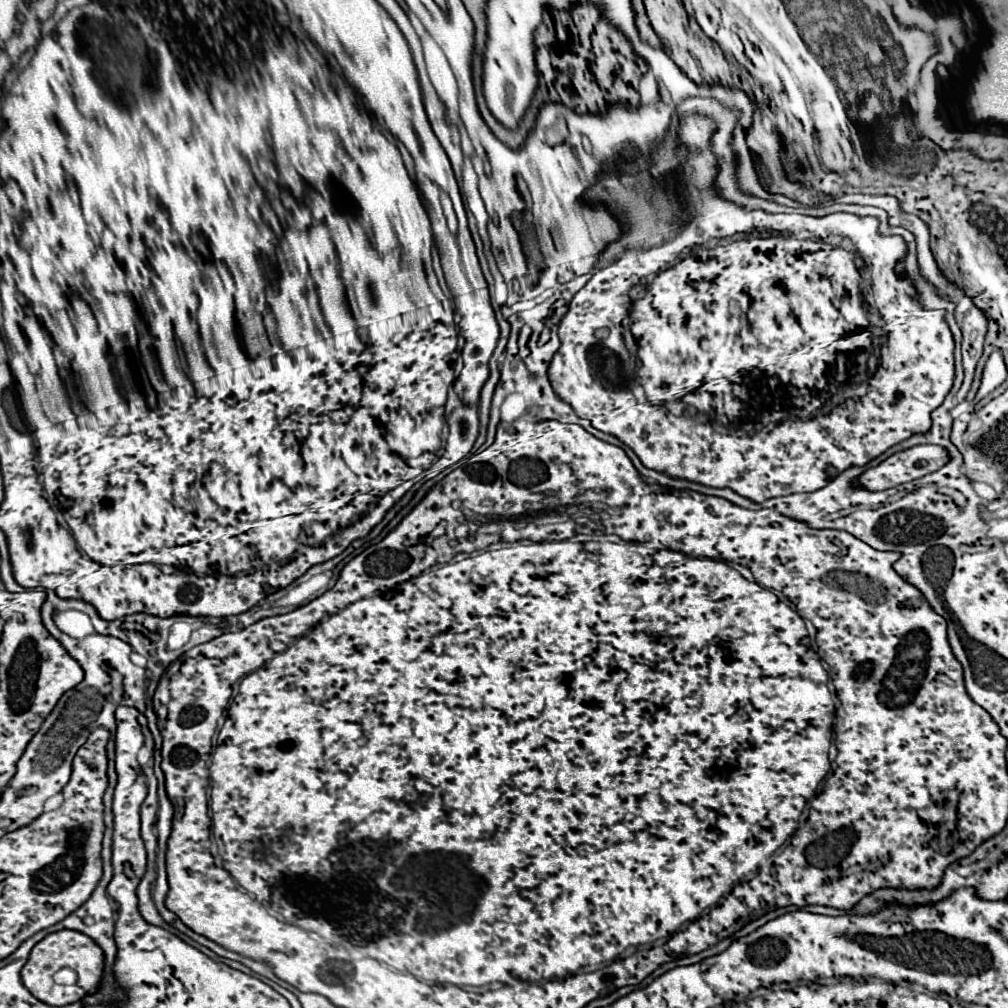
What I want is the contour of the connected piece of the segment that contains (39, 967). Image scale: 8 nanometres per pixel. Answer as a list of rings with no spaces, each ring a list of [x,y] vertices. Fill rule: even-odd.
[[[59,930],[59,932],[47,934],[41,942],[37,942],[33,946],[29,960],[21,970],[21,978],[23,978],[23,984],[27,986],[27,990],[41,1002],[51,1004],[51,1006],[67,1006],[67,1004],[79,1002],[87,994],[95,994],[99,990],[103,966],[105,966],[103,950],[99,948],[99,944],[93,938],[87,938],[85,934],[81,934],[77,930]],[[65,966],[77,972],[77,982],[71,986],[61,986],[53,980],[53,974]]]

